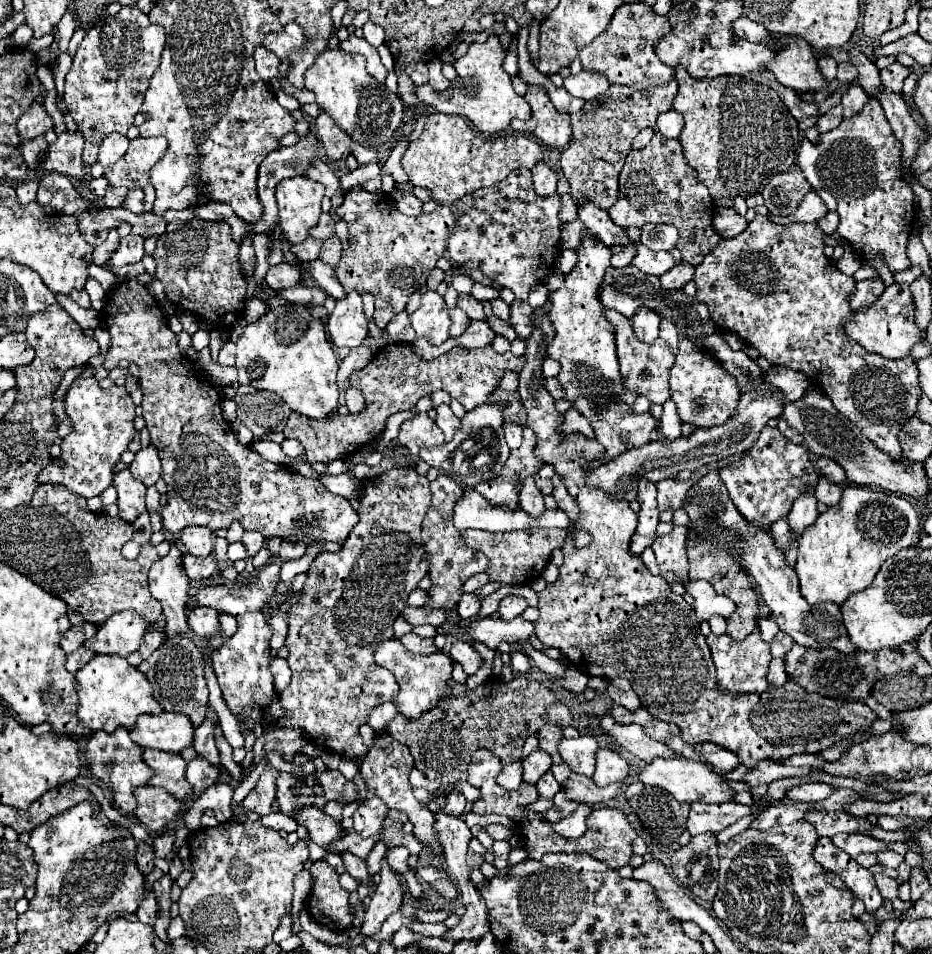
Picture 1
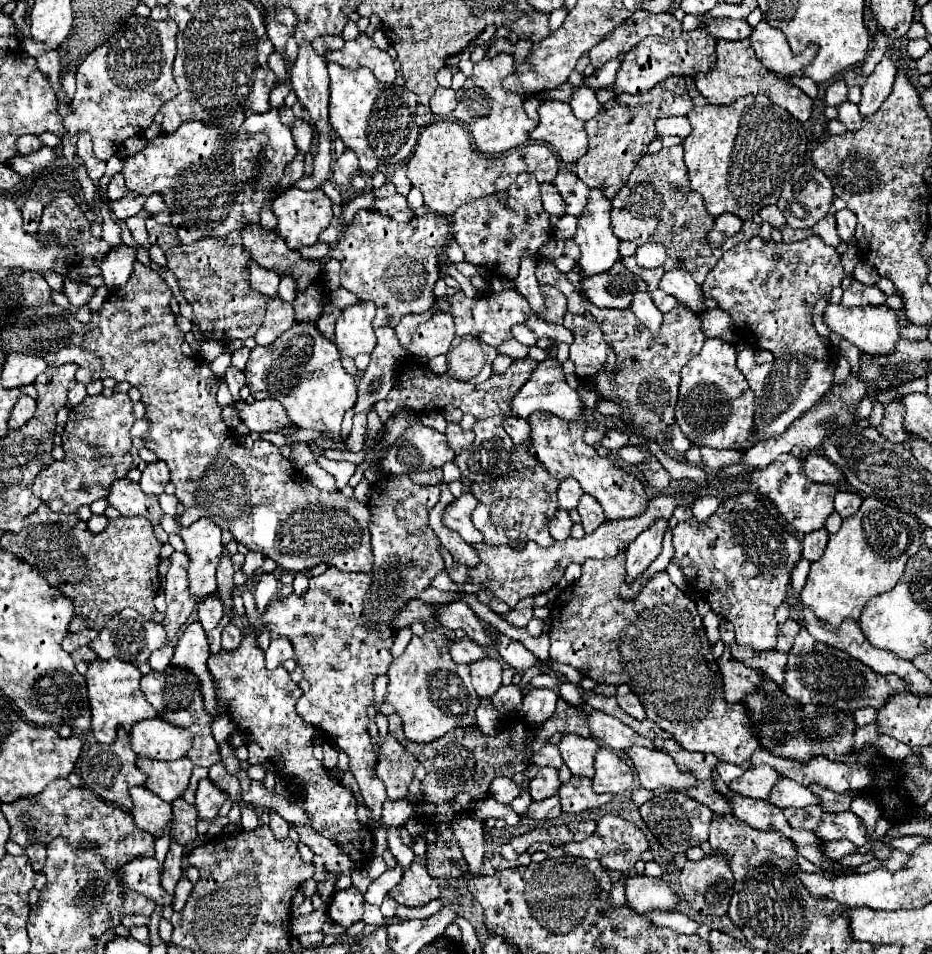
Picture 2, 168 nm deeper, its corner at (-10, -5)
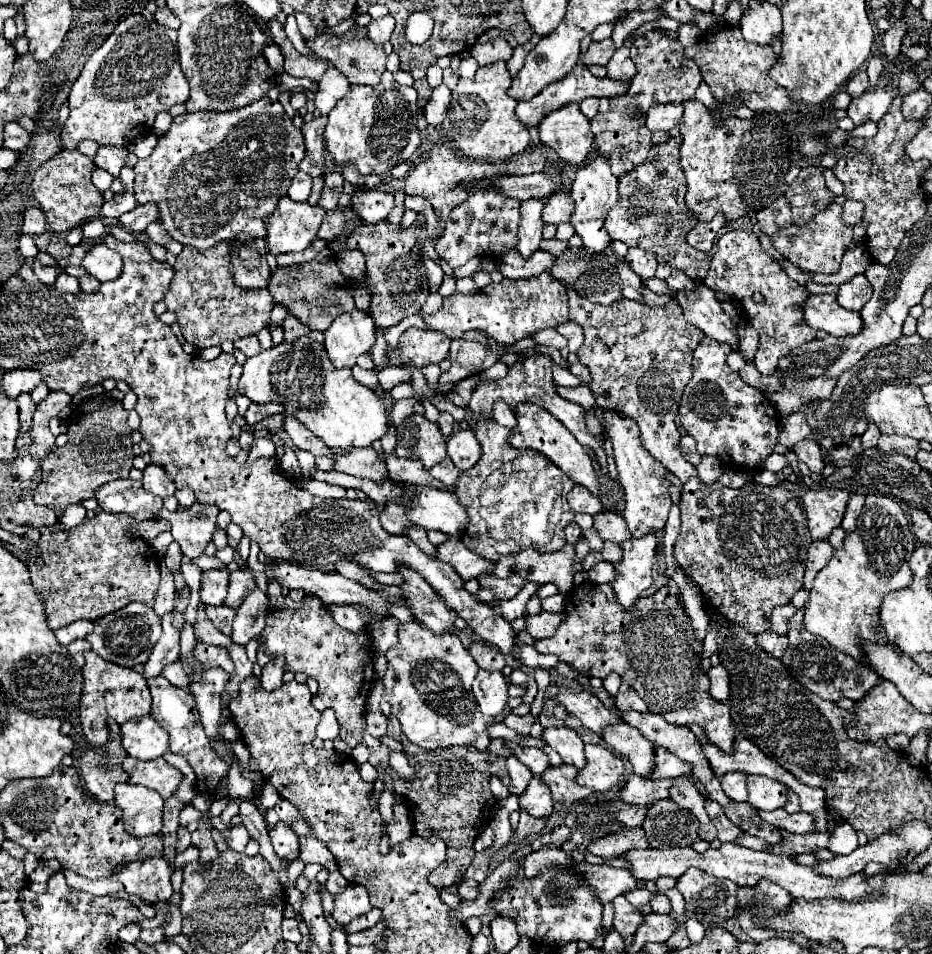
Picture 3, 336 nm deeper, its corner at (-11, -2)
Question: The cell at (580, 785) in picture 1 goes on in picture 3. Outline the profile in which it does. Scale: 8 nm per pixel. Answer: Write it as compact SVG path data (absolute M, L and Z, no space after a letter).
M562 764L560 768L548 768L546 772L542 772L542 780L550 786L552 790L552 800L554 800L554 810L564 810L566 806L570 806L576 800L588 798L594 790L592 788L584 788L576 782L578 770L574 766L566 766Z

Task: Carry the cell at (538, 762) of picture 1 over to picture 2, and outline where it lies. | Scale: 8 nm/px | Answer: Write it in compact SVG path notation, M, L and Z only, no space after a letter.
M541 767L529 783L529 795L533 801L543 801L549 795L555 795L559 791L559 785L561 785L561 781L557 777L557 769Z

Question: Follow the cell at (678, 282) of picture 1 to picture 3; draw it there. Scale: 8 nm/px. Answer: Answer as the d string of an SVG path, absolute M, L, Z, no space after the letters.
M644 288L644 298L646 298L646 304L648 304L648 306L662 306L662 304L668 304L672 296L654 294L654 292L650 292L648 288Z

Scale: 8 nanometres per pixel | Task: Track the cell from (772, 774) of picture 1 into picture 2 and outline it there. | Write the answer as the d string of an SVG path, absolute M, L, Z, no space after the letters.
M753 767L747 769L741 777L733 779L729 783L729 789L733 789L735 793L743 795L743 797L753 797L753 799L767 799L769 791L773 787L773 783L777 783L779 775L777 771L773 771L771 767Z

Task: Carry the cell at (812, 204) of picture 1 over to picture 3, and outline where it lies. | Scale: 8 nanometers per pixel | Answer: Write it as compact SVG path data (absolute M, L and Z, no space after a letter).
M830 204L822 214L818 214L810 224L806 226L788 226L782 228L772 236L774 248L790 260L794 266L798 266L804 272L824 272L824 274L836 274L844 256L846 246L852 242L852 226L844 224L842 220L842 206Z

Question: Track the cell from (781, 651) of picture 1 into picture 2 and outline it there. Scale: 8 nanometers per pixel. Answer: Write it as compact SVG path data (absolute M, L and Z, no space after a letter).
M789 617L785 623L781 623L779 629L777 629L777 647L775 647L775 649L787 653L789 647L793 645L793 639L797 637L797 631L799 631L799 629L801 629L801 625L799 625L799 621L793 619L793 617Z

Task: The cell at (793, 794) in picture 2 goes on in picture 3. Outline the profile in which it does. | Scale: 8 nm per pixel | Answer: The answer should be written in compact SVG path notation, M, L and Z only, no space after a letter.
M748 776L748 802L758 810L778 810L784 808L790 790L778 780L766 776Z

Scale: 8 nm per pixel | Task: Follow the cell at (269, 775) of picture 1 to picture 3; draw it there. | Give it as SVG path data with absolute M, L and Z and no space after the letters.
M278 822L274 828L270 828L270 840L272 840L272 846L274 846L274 852L280 856L280 858L286 858L286 860L294 860L298 858L298 836L294 834L292 826L286 824L286 822Z

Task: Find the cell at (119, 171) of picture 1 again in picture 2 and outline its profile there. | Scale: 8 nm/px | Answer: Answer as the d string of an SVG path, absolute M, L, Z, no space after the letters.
M269 109L267 113L261 113L261 115L255 113L255 111L249 111L249 113L245 115L243 125L241 125L237 131L227 131L227 129L223 129L223 127L207 127L207 125L201 123L201 121L185 121L185 123L181 123L175 133L159 135L157 139L149 141L149 145L147 145L143 151L139 151L139 153L127 157L127 159L125 159L125 167L123 167L123 177L125 177L127 189L137 191L137 193L147 195L147 197L149 197L151 193L159 193L159 195L163 197L163 201L165 201L165 205L169 207L169 211L171 211L171 213L177 213L177 225L171 225L171 227L175 227L177 237L179 237L179 243L185 243L185 245L187 245L187 243L193 243L193 241L199 241L199 239L207 239L207 237L219 237L219 239L221 239L221 237L227 237L231 231L241 231L241 229L247 227L247 225L259 223L259 213L261 213L261 209L267 207L269 201L271 201L271 195L269 195L269 193L271 193L271 191L273 191L273 193L279 191L279 179L281 179L285 167L293 161L295 155L297 155L297 147L295 147L293 135L291 135L289 127L281 123L279 113L277 113L275 109Z

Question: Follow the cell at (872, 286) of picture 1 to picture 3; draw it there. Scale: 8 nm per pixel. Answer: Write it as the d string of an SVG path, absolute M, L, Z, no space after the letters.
M858 274L850 282L842 284L838 294L836 294L838 304L842 308L854 310L854 312L860 312L864 308L864 304L870 300L870 296L872 296L872 286L864 278L864 274Z

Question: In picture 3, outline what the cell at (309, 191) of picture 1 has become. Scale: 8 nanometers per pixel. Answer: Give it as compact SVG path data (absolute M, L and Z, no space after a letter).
M282 196L274 214L266 218L266 240L274 256L298 252L310 246L324 220L326 210L308 202L294 202Z

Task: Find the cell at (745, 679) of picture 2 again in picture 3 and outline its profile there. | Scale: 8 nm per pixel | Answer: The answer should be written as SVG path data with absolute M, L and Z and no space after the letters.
M716 664L710 668L710 694L720 702L728 702L730 696L730 676L724 664Z

